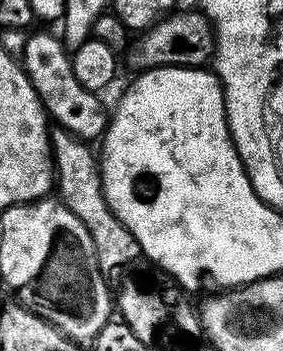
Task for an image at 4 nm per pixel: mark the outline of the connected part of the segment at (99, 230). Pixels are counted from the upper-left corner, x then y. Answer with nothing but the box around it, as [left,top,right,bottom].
[50,128,142,284]

